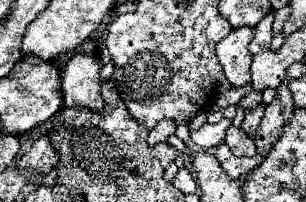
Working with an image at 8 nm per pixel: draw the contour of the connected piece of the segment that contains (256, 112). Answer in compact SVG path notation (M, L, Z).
M262 102L258 108L254 108L254 110L250 110L250 112L246 112L246 116L244 116L244 122L242 122L242 130L250 136L250 138L254 138L256 136L256 130L258 130L258 126L260 126L260 122L262 122L262 114L264 114L264 108L266 108L266 104Z

